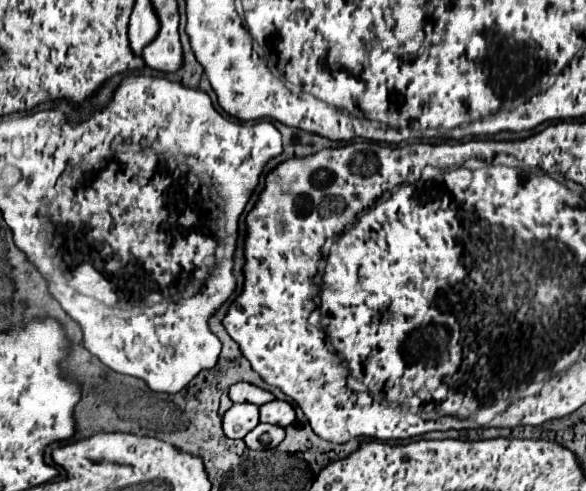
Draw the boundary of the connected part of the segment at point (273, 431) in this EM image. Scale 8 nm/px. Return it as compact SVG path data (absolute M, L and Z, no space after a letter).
M258 424L246 438L246 446L252 450L276 448L284 440L284 428L272 428L272 424Z

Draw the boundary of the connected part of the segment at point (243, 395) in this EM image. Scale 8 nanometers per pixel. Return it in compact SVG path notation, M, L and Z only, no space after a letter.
M240 382L240 384L234 384L234 386L230 388L230 400L232 400L232 402L238 402L238 404L250 402L250 404L262 406L262 404L266 404L266 402L272 402L272 400L274 400L274 394L262 390L262 388L258 388L258 386L254 386L254 384L244 384L244 382Z

